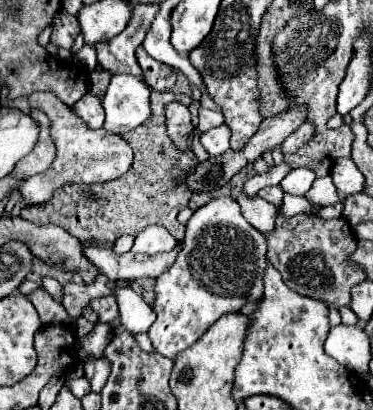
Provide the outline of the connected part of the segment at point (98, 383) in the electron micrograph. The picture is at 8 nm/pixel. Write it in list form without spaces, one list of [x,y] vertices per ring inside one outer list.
[[[98,358],[98,360],[86,362],[84,364],[84,372],[86,372],[86,378],[92,384],[92,392],[100,392],[104,388],[104,382],[108,380],[108,374],[110,374],[108,360],[106,358]]]

